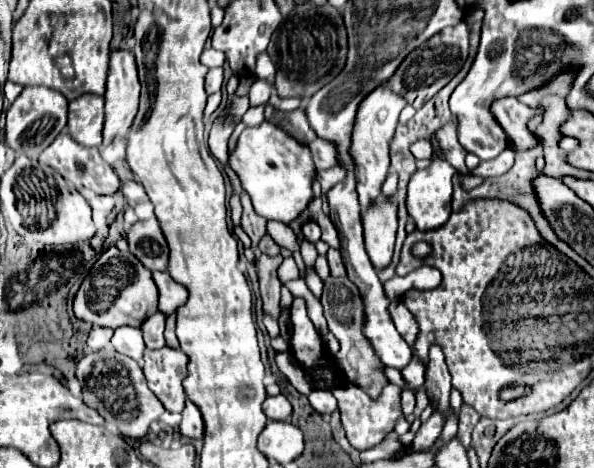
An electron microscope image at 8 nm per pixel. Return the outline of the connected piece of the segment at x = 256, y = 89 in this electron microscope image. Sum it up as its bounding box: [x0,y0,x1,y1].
[249,80,273,106]

